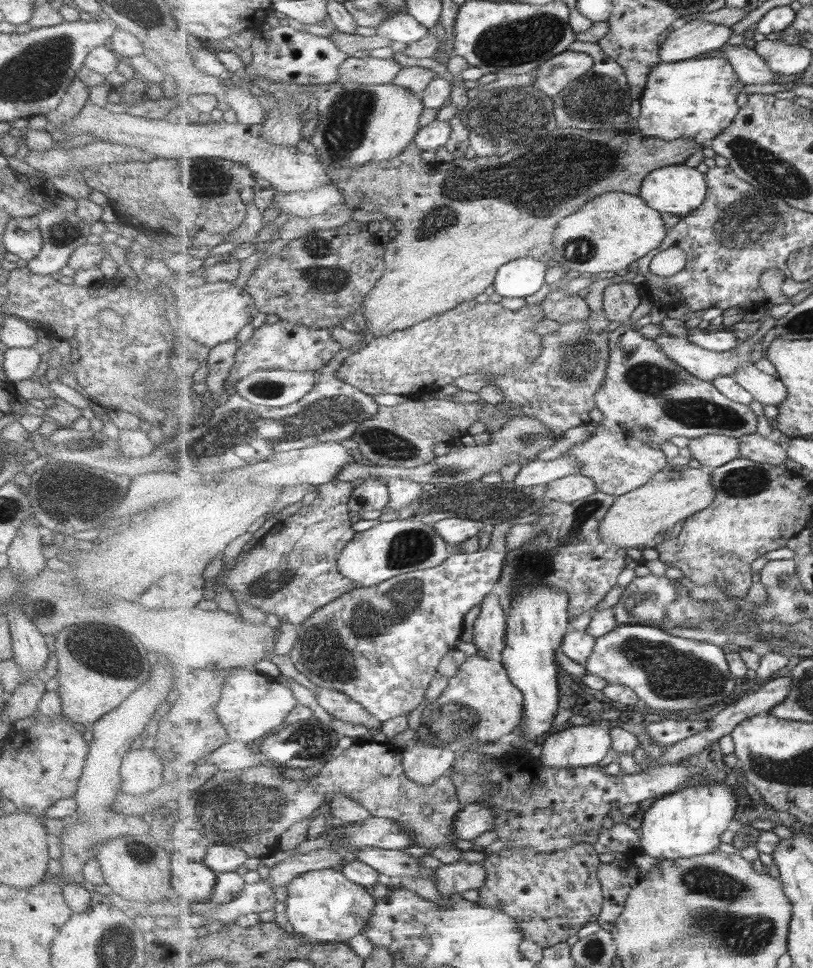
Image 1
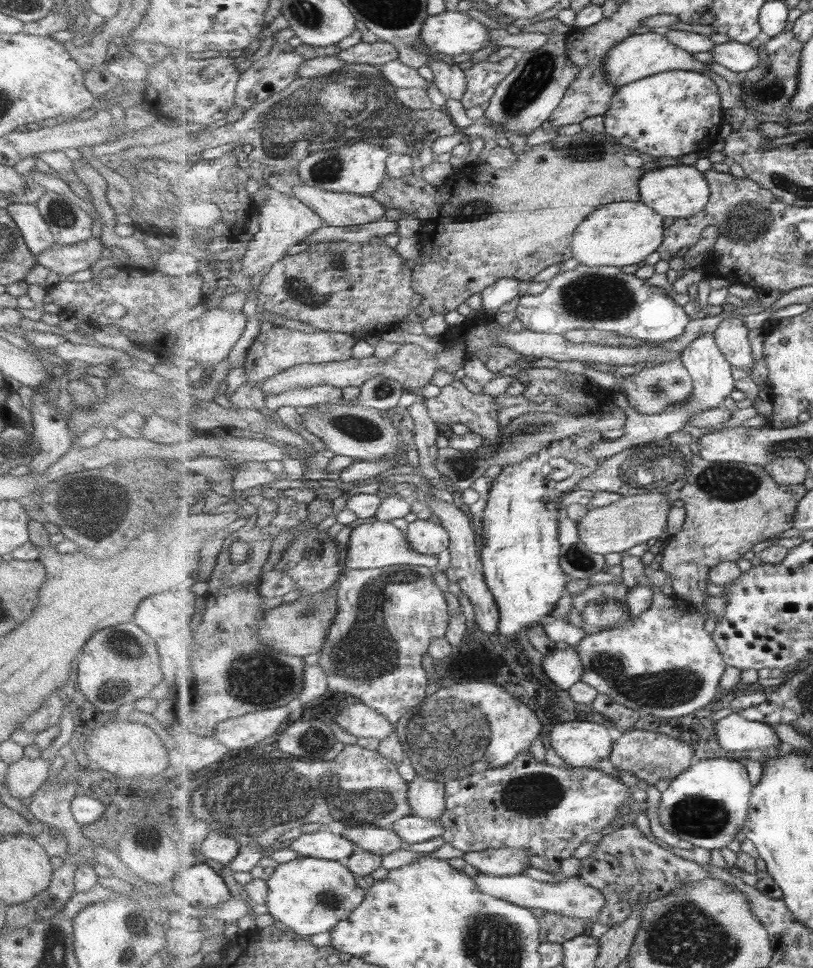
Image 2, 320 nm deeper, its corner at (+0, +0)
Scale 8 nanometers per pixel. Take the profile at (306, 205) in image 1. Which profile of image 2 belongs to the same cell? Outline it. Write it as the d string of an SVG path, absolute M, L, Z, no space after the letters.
M263 183L265 187L261 186L261 189L265 190L265 199L256 215L261 222L261 232L257 232L257 242L251 240L248 243L248 249L242 260L243 274L249 278L262 272L266 274L274 264L287 256L285 252L289 252L291 246L306 240L326 224L323 218L297 197L277 192Z

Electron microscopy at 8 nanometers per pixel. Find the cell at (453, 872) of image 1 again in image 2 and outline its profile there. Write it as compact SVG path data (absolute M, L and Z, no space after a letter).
M516 848L487 849L481 852L469 852L463 855L464 860L491 876L517 876L524 874L530 867L528 852Z

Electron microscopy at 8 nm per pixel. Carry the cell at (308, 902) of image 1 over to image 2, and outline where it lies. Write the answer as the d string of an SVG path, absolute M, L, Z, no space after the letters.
M298 856L292 861L279 864L266 880L269 896L268 912L290 927L297 935L330 933L341 921L364 902L366 889L357 884L357 876L342 861Z

